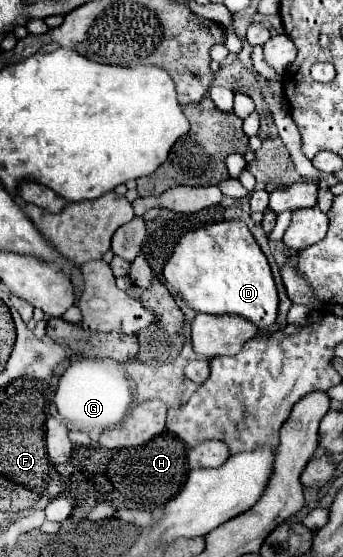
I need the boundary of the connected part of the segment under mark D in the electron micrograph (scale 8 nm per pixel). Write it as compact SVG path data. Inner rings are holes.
M240 219L184 233L162 273L168 287L196 313L238 315L260 329L270 329L276 323L278 291L268 259Z

